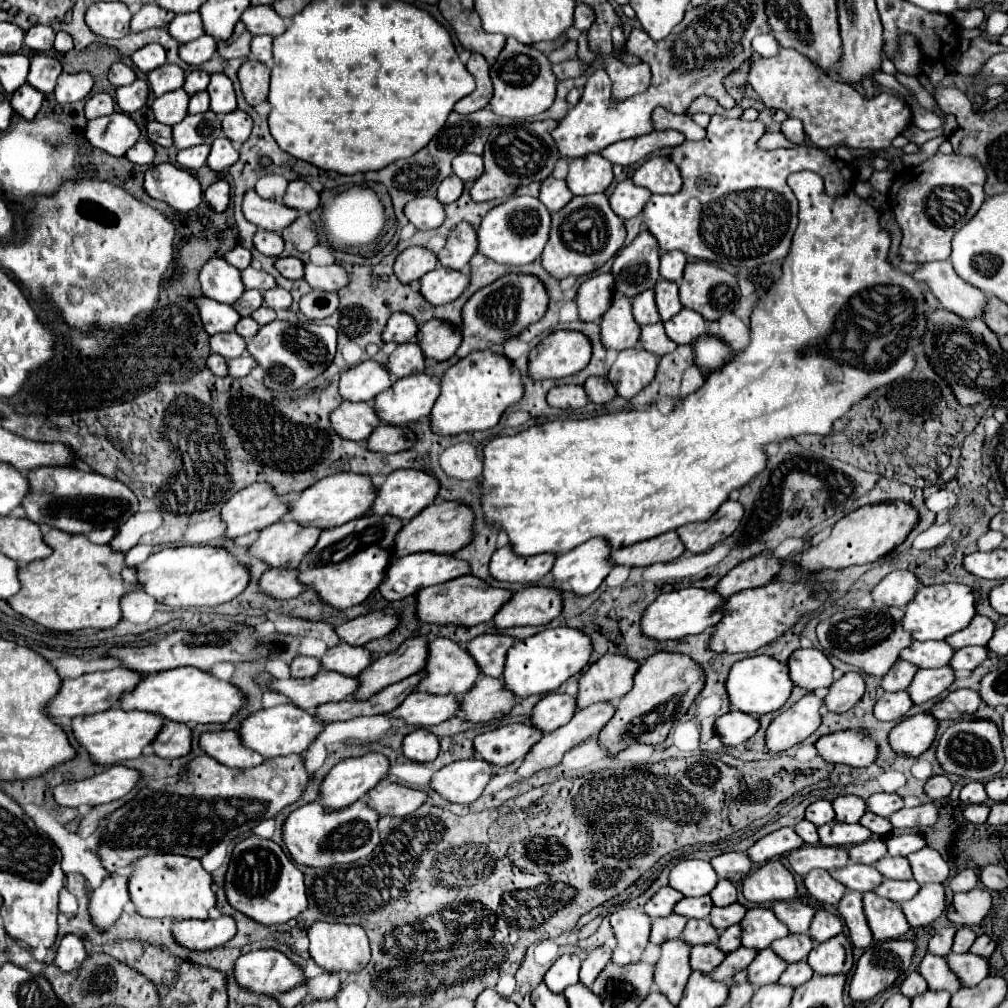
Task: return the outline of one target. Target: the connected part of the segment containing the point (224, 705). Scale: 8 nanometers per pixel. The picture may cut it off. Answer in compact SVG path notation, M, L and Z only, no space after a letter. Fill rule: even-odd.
M177 667L177 669L169 669L169 671L149 675L145 679L141 679L133 691L123 693L121 701L119 701L119 707L123 711L137 709L137 711L145 711L145 713L155 713L155 715L159 715L163 719L177 721L177 723L225 723L243 705L245 705L245 697L237 687L233 687L227 681L219 681L219 679L215 679L215 677L203 673L201 669L195 669L195 667Z

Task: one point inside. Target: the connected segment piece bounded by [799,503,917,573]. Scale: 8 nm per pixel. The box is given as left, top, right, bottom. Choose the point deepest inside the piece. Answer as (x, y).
(863, 536)

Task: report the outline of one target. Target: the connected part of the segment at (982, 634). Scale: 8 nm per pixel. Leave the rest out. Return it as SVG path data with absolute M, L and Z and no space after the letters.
M975 615L965 629L945 637L945 641L953 649L961 649L961 647L969 647L969 645L987 645L987 641L993 637L993 631L995 631L995 625L991 619Z

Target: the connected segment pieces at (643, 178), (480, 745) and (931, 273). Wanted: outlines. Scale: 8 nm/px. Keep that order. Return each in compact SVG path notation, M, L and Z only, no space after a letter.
M669 157L649 159L633 173L631 179L635 185L659 195L677 193L681 189L681 175Z
M513 723L477 735L473 747L475 753L479 753L487 763L505 767L513 761L523 759L539 737L541 733L529 723Z
M949 259L925 263L911 275L915 281L923 281L945 309L961 315L963 319L973 319L981 315L985 307L985 293L965 283L953 271Z

